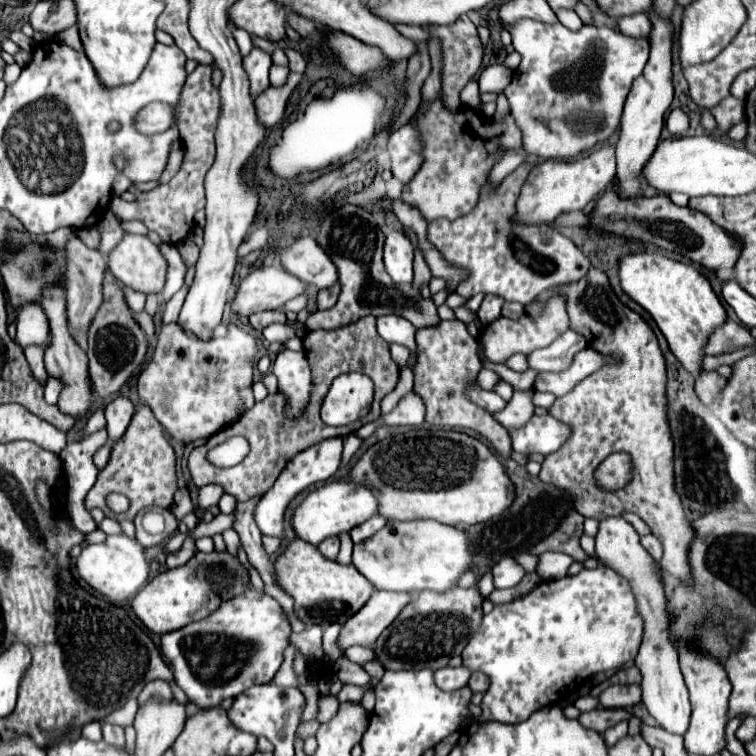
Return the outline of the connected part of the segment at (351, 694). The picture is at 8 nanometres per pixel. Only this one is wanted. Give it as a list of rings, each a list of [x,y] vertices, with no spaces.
[[[343,686],[341,692],[337,694],[337,700],[343,704],[343,702],[359,702],[363,698],[363,692],[367,690],[369,686]]]

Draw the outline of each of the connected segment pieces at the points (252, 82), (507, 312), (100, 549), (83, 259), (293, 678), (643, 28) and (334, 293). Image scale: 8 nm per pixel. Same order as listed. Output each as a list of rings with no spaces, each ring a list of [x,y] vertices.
[[[253,48],[251,54],[243,58],[243,68],[249,78],[249,92],[251,92],[253,100],[271,86],[269,84],[269,66],[271,66],[271,56],[261,52],[259,48]]]
[[[505,302],[503,306],[503,316],[509,320],[519,320],[525,314],[525,306],[517,302]]]
[[[127,534],[107,536],[101,544],[91,544],[81,550],[75,567],[80,580],[89,582],[92,589],[101,592],[111,602],[131,600],[147,582],[151,566],[145,558],[145,548],[137,542],[137,538],[129,538]]]
[[[77,236],[65,244],[65,290],[67,290],[67,318],[71,334],[77,338],[79,346],[87,346],[87,328],[101,304],[101,282],[105,272],[105,260],[97,250],[87,248]]]
[[[289,646],[287,648],[287,652],[285,652],[285,660],[283,660],[283,664],[281,664],[281,668],[277,670],[277,674],[275,674],[275,678],[273,678],[273,682],[277,684],[277,686],[299,686],[299,674],[295,672],[295,668],[293,668],[293,660],[295,660],[295,654],[297,654],[297,646]]]
[[[631,14],[619,18],[619,30],[631,38],[647,38],[651,32],[651,20],[647,14]]]
[[[333,284],[331,288],[319,290],[319,296],[317,296],[317,306],[319,306],[319,310],[329,310],[329,308],[333,308],[335,302],[337,302],[337,296],[339,296],[339,284]]]

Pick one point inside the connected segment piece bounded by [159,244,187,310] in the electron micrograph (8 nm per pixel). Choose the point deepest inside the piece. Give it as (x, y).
(176, 272)

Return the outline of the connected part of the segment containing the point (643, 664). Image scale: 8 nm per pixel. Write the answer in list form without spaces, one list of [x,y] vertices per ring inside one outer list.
[[[613,516],[613,518],[605,518],[599,522],[599,530],[595,536],[595,550],[597,550],[597,558],[601,560],[601,564],[627,576],[637,596],[639,612],[643,616],[643,642],[635,658],[635,664],[639,666],[643,674],[643,682],[641,682],[643,700],[641,702],[647,706],[649,714],[659,722],[663,730],[685,736],[689,728],[691,706],[689,706],[687,686],[679,670],[677,652],[675,648],[671,648],[671,640],[669,640],[669,632],[665,624],[667,612],[665,612],[663,584],[659,580],[659,564],[649,556],[649,552],[645,552],[645,548],[639,544],[639,534],[623,516]]]

